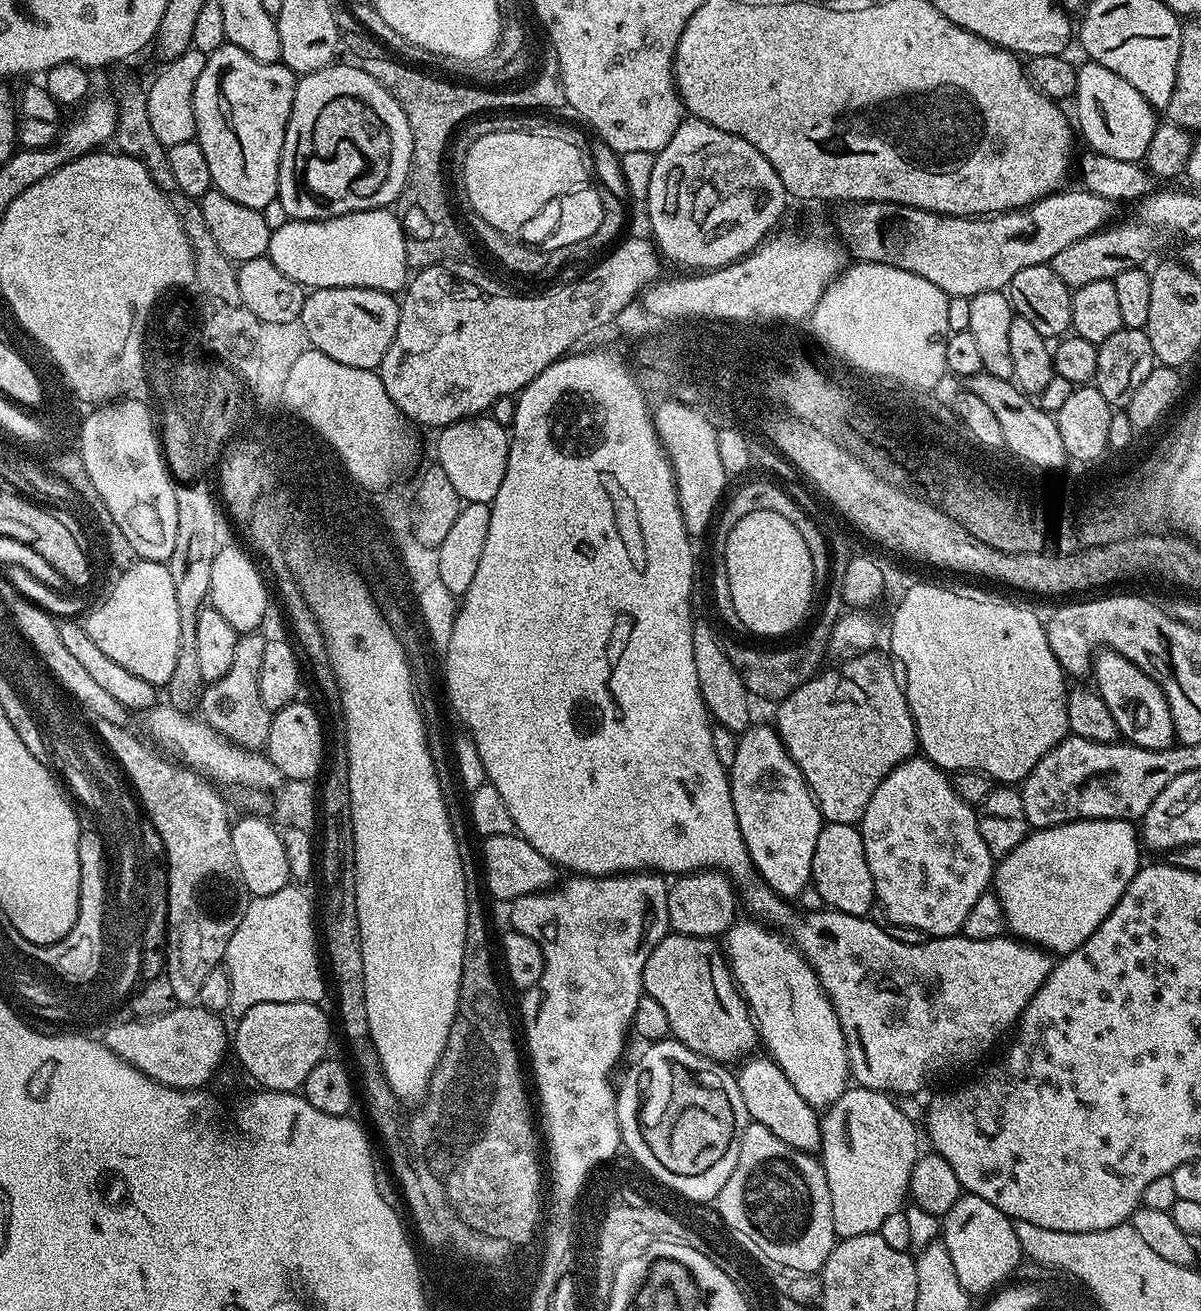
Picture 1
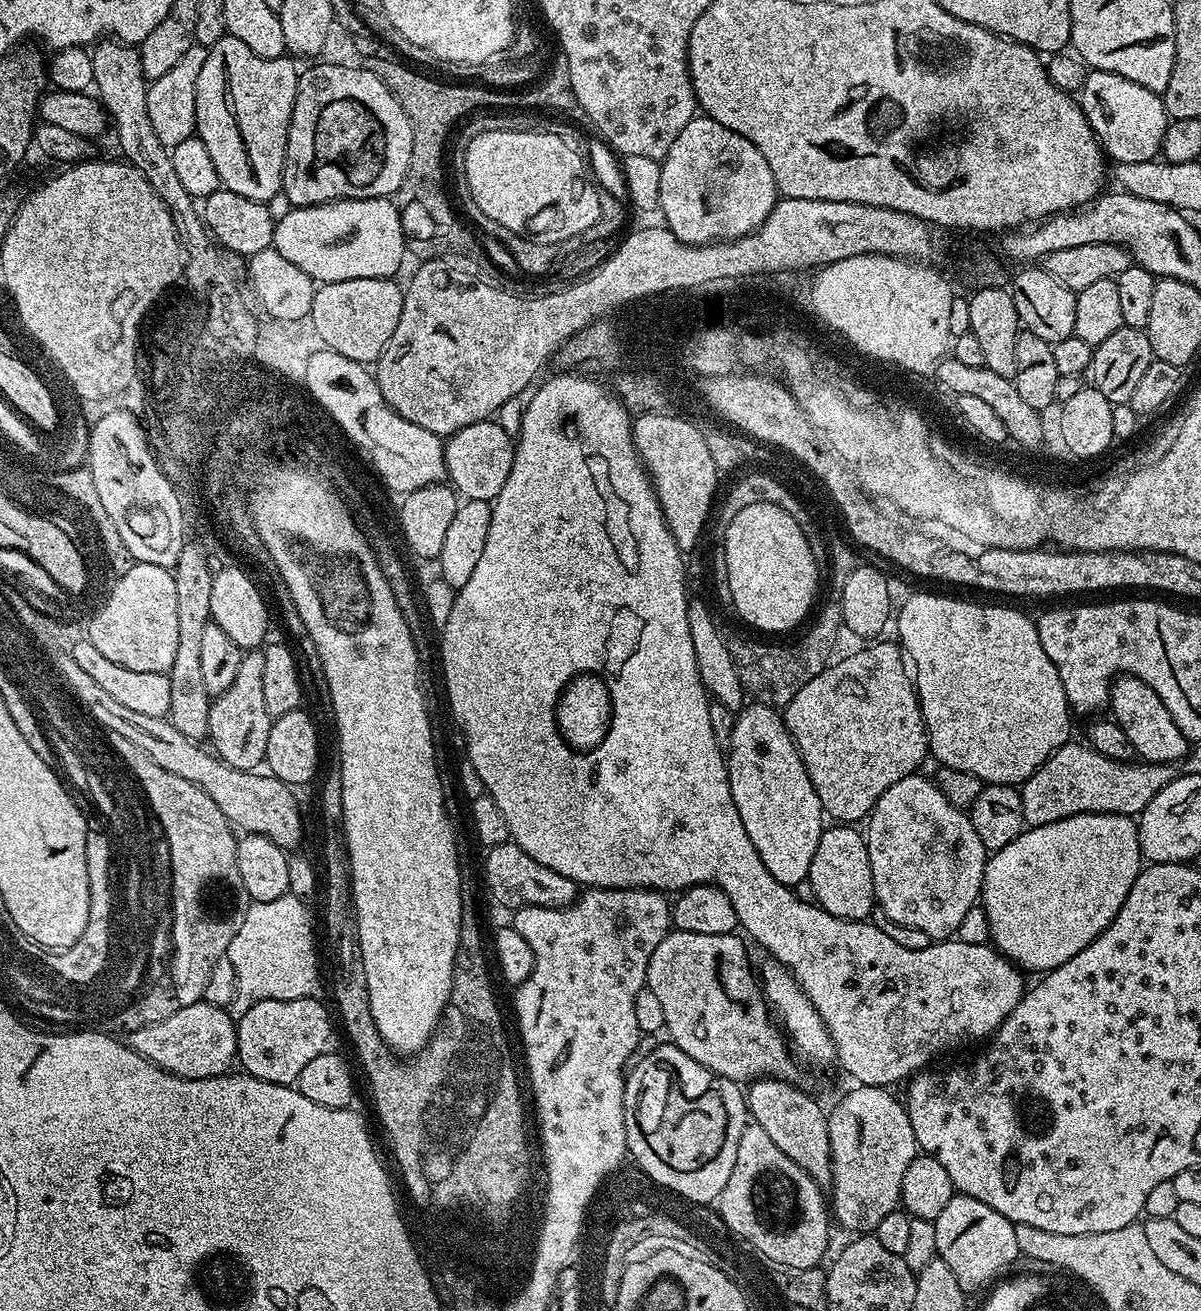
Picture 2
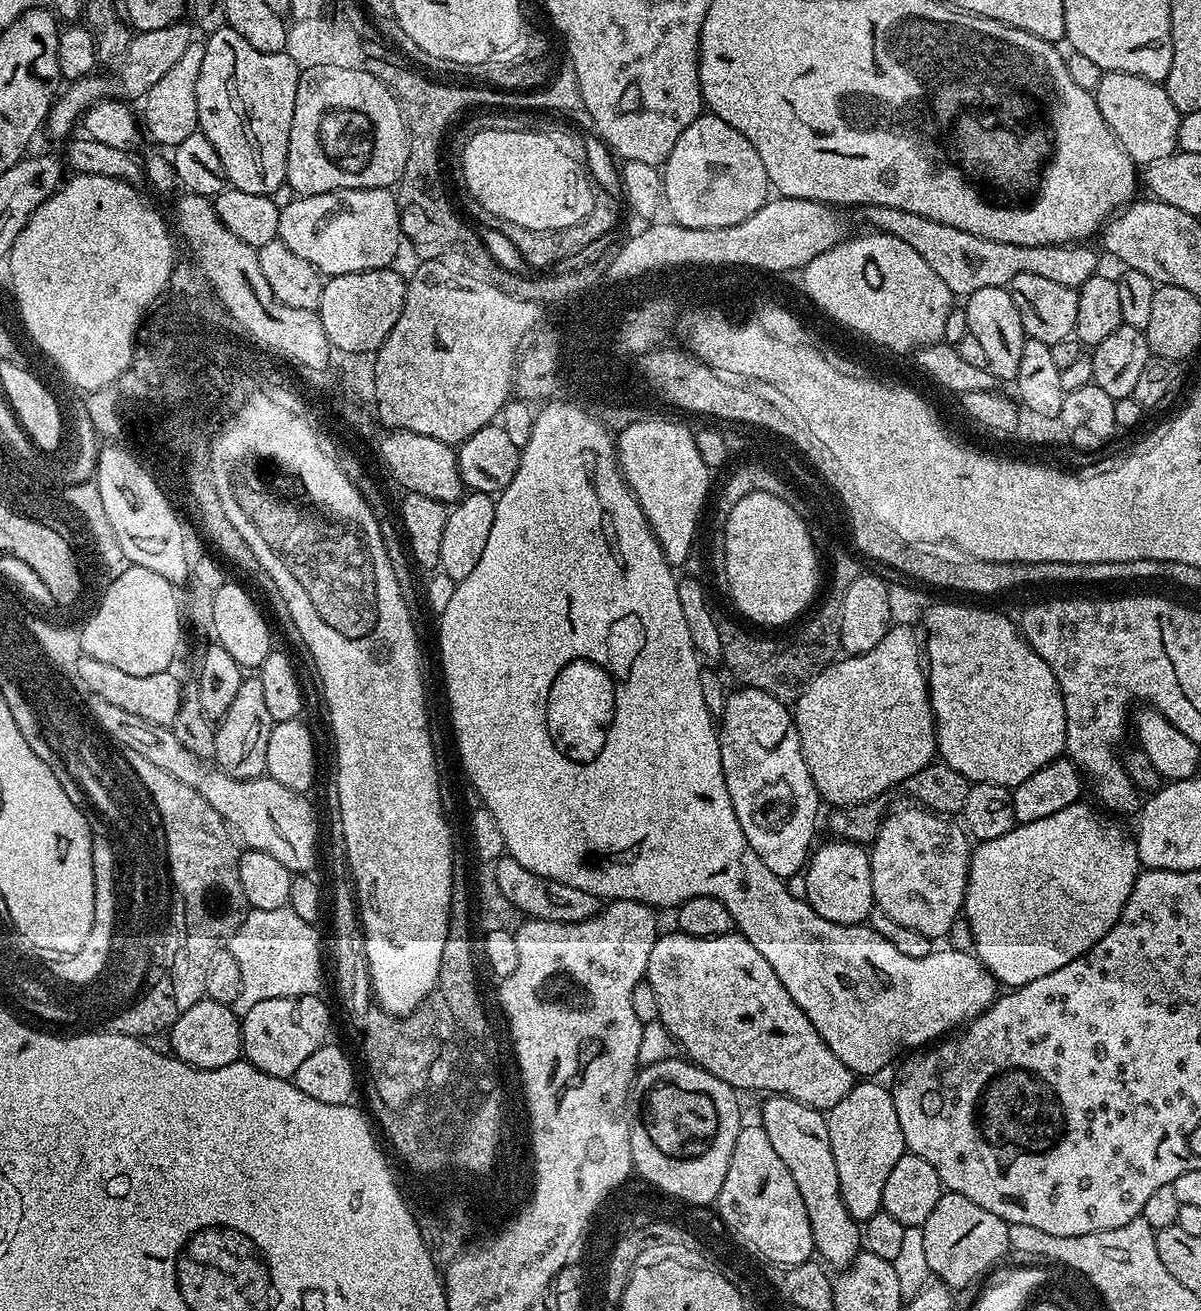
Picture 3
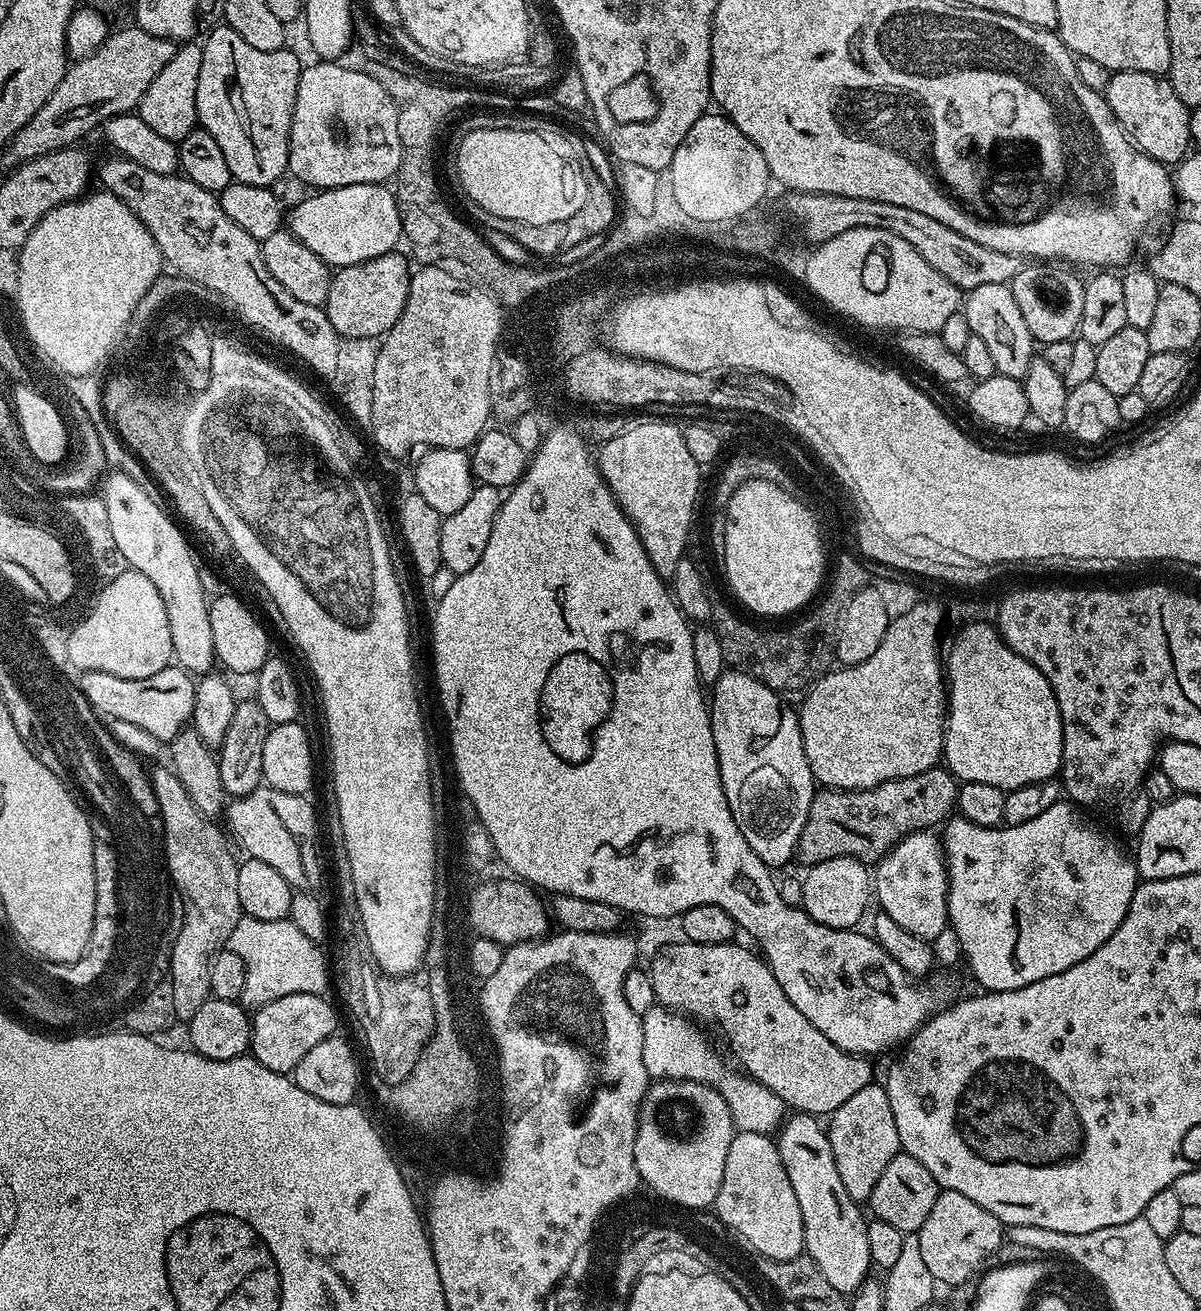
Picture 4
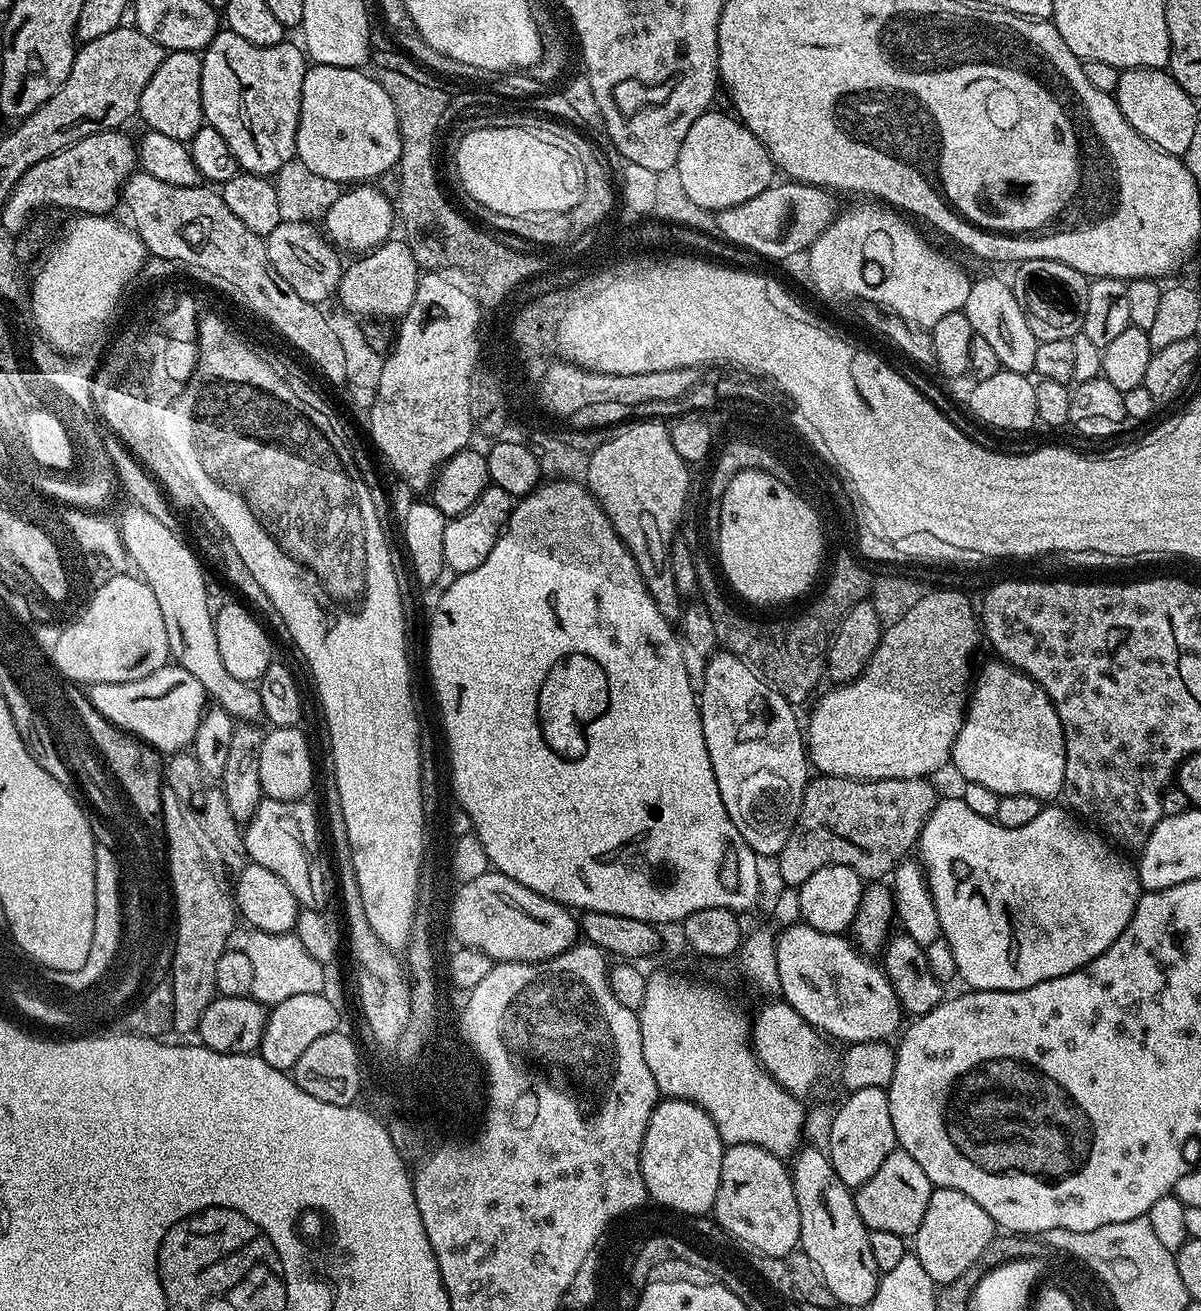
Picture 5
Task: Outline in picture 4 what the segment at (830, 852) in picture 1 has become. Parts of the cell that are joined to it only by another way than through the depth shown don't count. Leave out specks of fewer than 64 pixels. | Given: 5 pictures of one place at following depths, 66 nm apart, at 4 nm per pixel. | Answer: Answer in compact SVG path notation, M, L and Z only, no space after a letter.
M840 856L813 864L805 872L799 900L804 913L822 926L855 929L868 908L868 900L870 904L869 865L855 857Z

